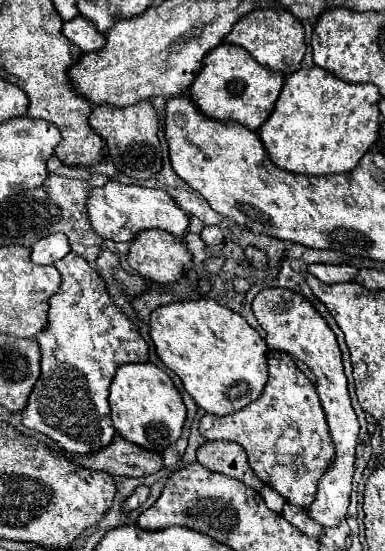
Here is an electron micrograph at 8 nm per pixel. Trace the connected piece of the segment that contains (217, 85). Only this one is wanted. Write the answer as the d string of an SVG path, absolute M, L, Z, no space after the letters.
M223 42L207 54L205 66L189 86L189 98L203 116L219 122L239 122L241 126L255 132L273 112L283 80L285 78L279 72L273 72L255 62L241 46Z

